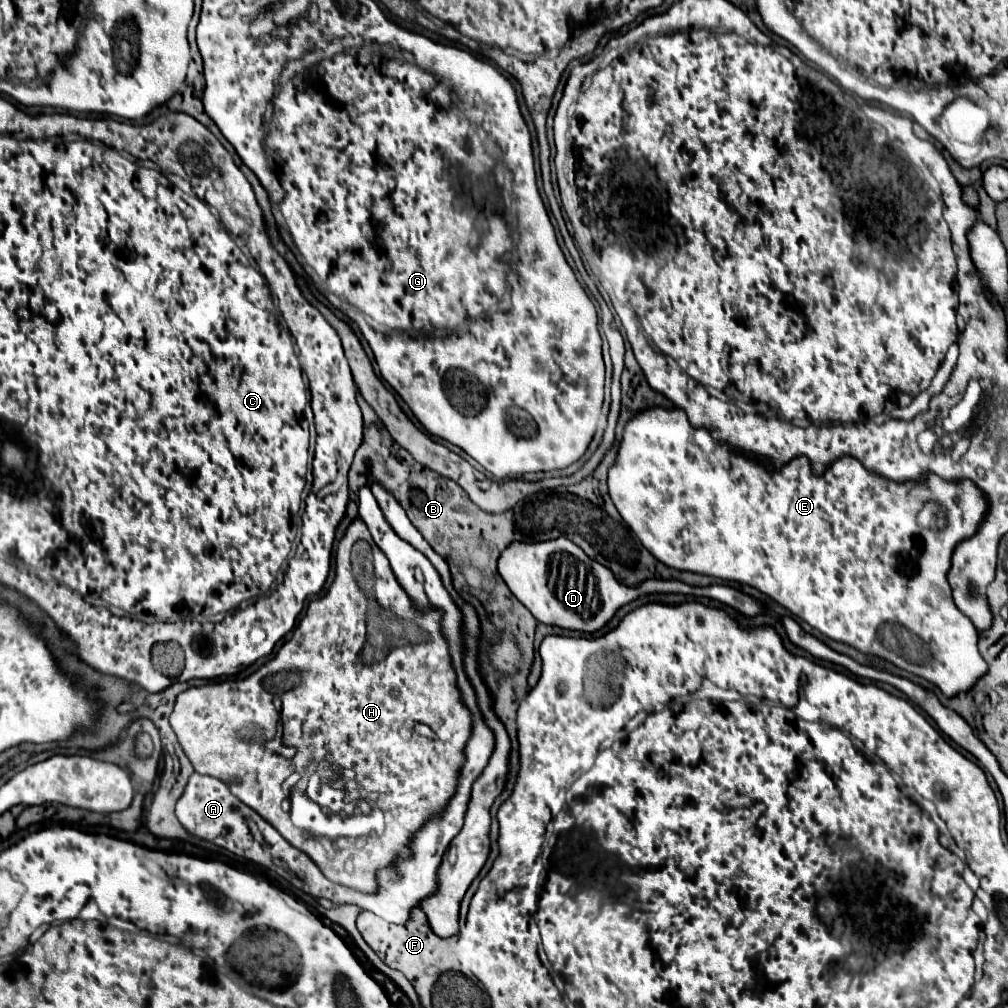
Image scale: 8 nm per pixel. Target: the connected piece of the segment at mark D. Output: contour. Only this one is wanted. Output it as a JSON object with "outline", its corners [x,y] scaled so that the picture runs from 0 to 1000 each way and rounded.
{"outline":[[[561,533],[539,539],[507,539],[495,553],[495,570],[499,572],[507,588],[527,606],[527,610],[535,618],[576,628],[594,626],[612,608],[614,602],[646,588],[676,588],[688,592],[703,592],[707,596],[723,600],[737,612],[747,612],[757,604],[753,596],[721,580],[686,582],[676,576],[644,574],[632,582],[620,582],[610,574],[610,570],[602,563],[584,555],[570,539]]]}

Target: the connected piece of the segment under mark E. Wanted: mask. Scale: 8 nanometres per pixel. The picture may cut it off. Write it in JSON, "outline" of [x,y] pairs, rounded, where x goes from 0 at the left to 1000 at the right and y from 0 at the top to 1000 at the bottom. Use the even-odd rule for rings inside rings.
{"outline":[[[646,404],[646,406],[638,406],[630,410],[628,416],[620,420],[620,428],[614,439],[610,461],[604,463],[602,481],[604,481],[604,491],[614,511],[620,515],[626,527],[630,527],[638,543],[658,561],[666,564],[674,564],[674,566],[686,566],[686,568],[711,572],[715,576],[729,576],[729,578],[739,578],[743,582],[749,582],[751,586],[759,588],[763,594],[779,602],[787,612],[793,612],[795,616],[803,618],[809,626],[816,628],[818,632],[840,638],[854,648],[870,650],[886,658],[892,664],[898,664],[910,672],[916,672],[924,676],[926,680],[930,680],[938,691],[961,686],[963,680],[967,680],[975,670],[979,670],[979,658],[969,644],[971,628],[967,620],[947,602],[945,592],[943,592],[943,582],[938,572],[941,566],[947,541],[965,533],[971,521],[975,519],[977,511],[981,509],[981,499],[979,499],[977,489],[961,475],[938,477],[930,473],[928,469],[920,469],[916,475],[908,479],[888,479],[888,477],[876,475],[874,471],[868,471],[866,467],[860,467],[856,459],[852,459],[852,455],[844,455],[844,453],[830,455],[828,459],[824,459],[824,463],[820,463],[820,467],[816,467],[816,471],[809,471],[805,467],[805,459],[801,459],[801,455],[797,453],[785,455],[785,459],[781,459],[781,463],[773,463],[773,467],[761,467],[761,463],[757,463],[757,459],[753,459],[751,455],[731,449],[721,439],[707,436],[701,424],[688,424],[682,418],[682,412],[678,406]],[[918,499],[930,499],[938,505],[938,521],[934,525],[928,525],[928,523],[918,525],[910,519],[910,509],[918,503]]]}

